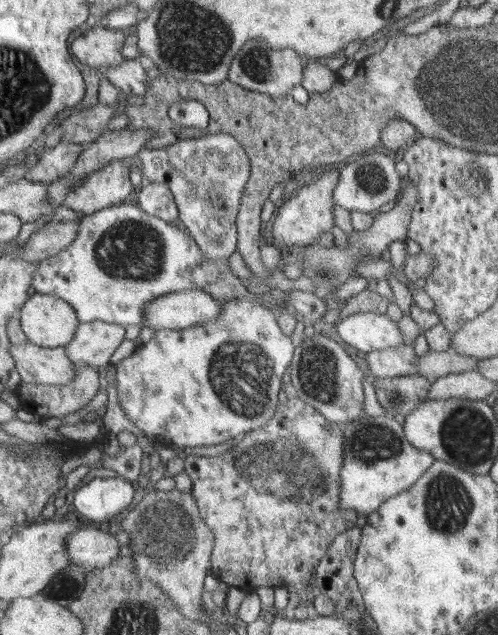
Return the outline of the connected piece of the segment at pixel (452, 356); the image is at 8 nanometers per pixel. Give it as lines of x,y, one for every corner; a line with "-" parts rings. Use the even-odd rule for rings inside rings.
449,348
448,351
432,351
418,356
416,372
418,376
434,383
439,377
452,373
462,373
476,369
481,359
470,355
460,355
456,350

